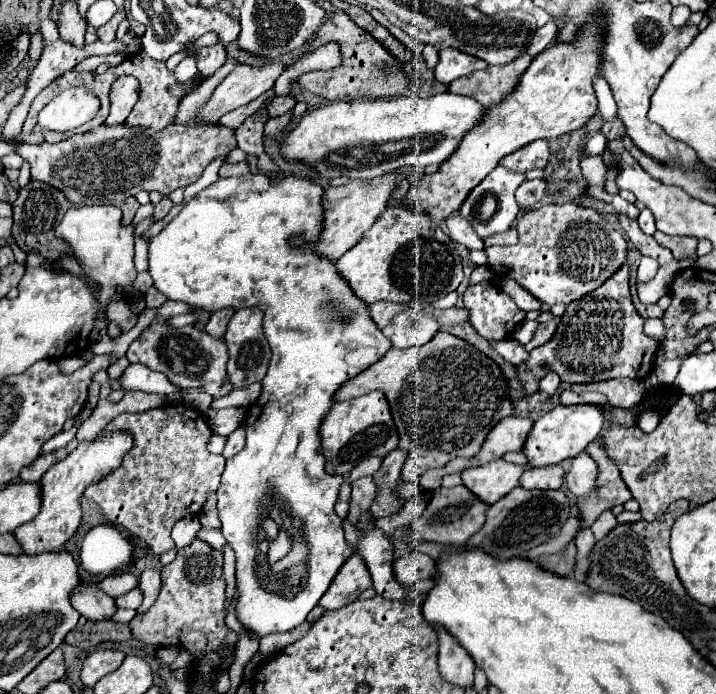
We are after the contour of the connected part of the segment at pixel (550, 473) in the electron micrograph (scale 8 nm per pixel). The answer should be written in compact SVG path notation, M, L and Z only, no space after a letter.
M544 466L526 470L520 476L520 486L526 490L558 490L564 482L564 468L562 466Z

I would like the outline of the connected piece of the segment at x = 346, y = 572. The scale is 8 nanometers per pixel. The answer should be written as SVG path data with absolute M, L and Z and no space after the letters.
M354 554L338 572L330 588L320 600L320 606L324 610L338 610L350 602L354 602L366 588L372 586L370 572L364 564L364 560Z

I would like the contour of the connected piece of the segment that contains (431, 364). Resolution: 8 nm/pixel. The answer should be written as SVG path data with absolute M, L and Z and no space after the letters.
M436 332L434 338L420 348L406 348L406 350L390 348L384 358L380 358L376 364L360 372L360 376L354 376L346 384L342 384L334 394L334 402L358 398L372 390L384 392L390 404L394 424L400 434L400 448L408 452L404 474L402 474L406 482L416 482L426 470L440 468L448 464L452 458L474 456L482 448L482 442L486 440L490 428L494 428L502 418L512 414L508 384L500 368L492 360L488 360L480 350L476 350L468 342L448 332Z

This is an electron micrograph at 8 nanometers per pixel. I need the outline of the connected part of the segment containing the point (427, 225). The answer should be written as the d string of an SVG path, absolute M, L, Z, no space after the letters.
M404 206L386 208L372 228L364 232L362 240L336 262L336 268L366 304L380 300L434 302L454 292L464 278L458 244L428 214L412 212Z

